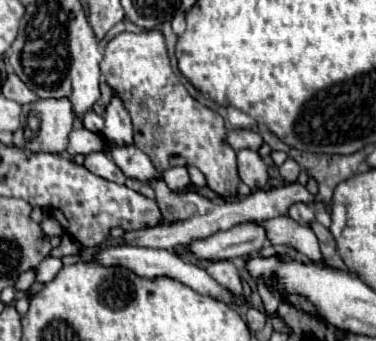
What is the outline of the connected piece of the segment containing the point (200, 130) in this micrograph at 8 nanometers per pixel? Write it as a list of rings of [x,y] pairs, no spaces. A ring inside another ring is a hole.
[[[150,29],[142,33],[116,35],[104,49],[100,71],[106,77],[106,83],[120,95],[132,117],[134,145],[150,157],[158,173],[164,173],[166,169],[176,165],[194,165],[206,175],[208,187],[222,197],[232,197],[232,179],[234,179],[234,197],[236,197],[240,177],[236,171],[236,151],[228,143],[224,143],[226,141],[224,119],[216,111],[192,99],[192,95],[174,75],[162,31]]]

